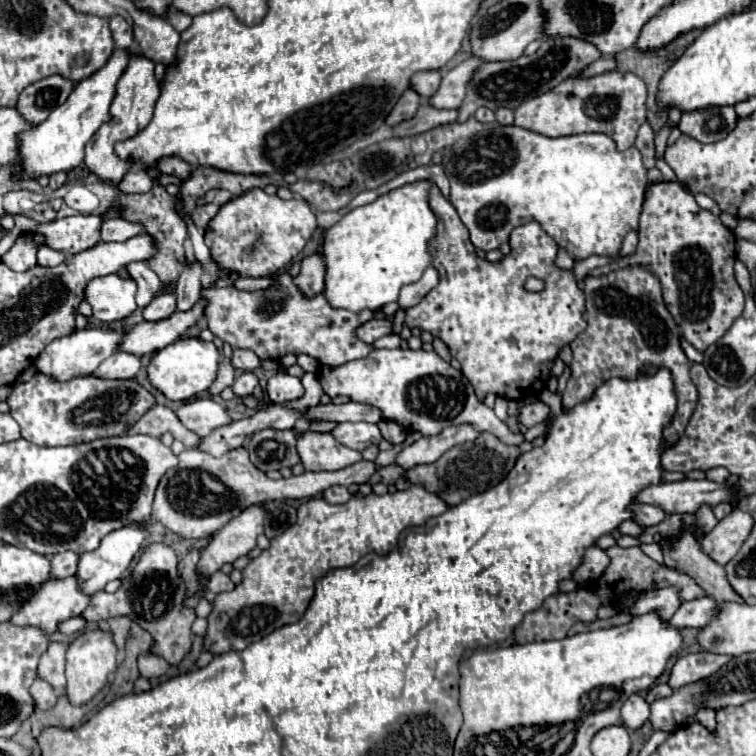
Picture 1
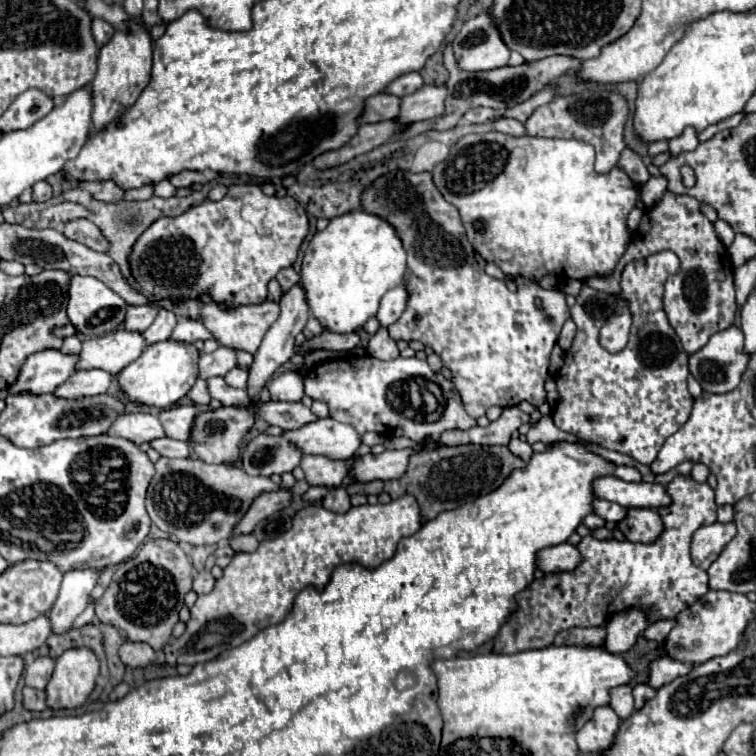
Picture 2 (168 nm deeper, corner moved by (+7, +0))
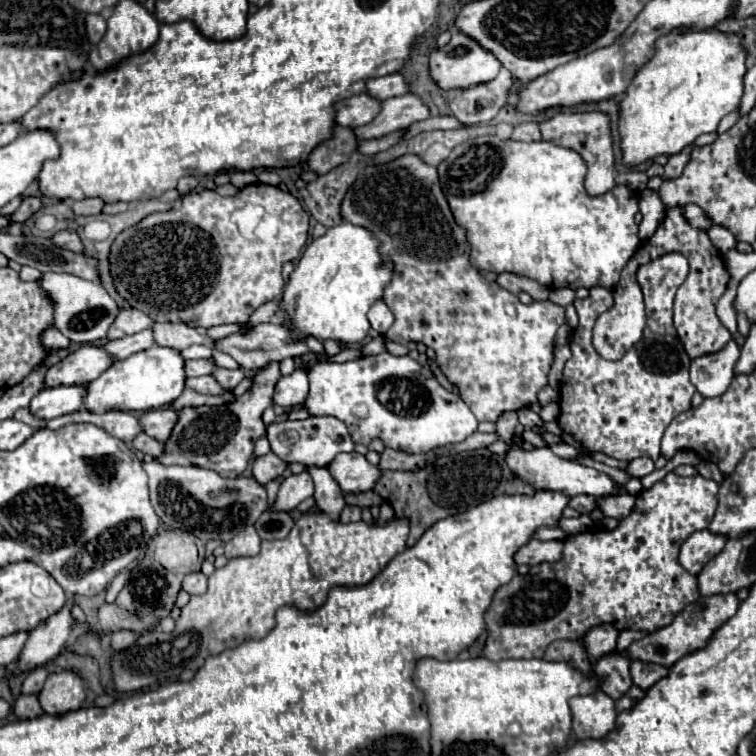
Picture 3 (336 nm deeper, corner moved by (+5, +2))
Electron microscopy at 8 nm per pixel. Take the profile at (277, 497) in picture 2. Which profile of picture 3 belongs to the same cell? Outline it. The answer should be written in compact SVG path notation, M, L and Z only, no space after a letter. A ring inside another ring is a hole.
M305 468L301 474L289 476L289 478L285 478L285 480L281 482L279 494L277 494L277 502L275 502L275 510L289 512L289 510L293 510L297 504L301 504L303 500L311 498L313 492L315 492L313 478L311 478L309 470Z

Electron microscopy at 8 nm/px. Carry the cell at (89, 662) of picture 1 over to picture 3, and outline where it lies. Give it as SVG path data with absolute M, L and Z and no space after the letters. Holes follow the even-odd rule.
M71 670L51 674L39 692L39 702L45 714L67 714L79 710L85 700L83 680Z

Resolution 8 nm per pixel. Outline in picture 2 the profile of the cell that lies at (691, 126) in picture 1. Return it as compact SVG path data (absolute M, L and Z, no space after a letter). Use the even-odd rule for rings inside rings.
M685 128L683 134L669 140L669 150L671 154L679 154L685 150L695 150L697 144L699 144L699 132L695 132L695 128Z

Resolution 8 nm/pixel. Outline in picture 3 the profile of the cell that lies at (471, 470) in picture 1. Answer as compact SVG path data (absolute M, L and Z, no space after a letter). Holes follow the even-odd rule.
M487 448L461 452L455 456L441 456L433 464L415 472L383 472L373 486L385 502L391 504L397 518L411 520L407 546L413 546L429 526L435 522L465 512L497 494L533 494L533 488L521 482L505 464L503 456L489 452Z

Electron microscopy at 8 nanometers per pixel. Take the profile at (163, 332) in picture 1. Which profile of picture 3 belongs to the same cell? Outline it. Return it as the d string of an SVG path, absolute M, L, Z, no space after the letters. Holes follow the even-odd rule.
M85 344L45 372L45 388L89 384L113 362L115 360L105 352L103 346Z

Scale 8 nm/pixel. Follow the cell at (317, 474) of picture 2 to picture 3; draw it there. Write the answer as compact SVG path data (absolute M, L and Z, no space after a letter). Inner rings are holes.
M309 468L313 482L315 482L315 502L317 508L325 514L329 514L329 518L339 520L341 510L345 508L345 500L343 500L343 492L337 486L337 482L331 478L327 468Z

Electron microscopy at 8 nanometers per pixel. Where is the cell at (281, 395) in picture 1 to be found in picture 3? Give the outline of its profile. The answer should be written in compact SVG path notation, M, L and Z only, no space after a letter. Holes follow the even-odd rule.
M295 370L291 376L283 376L275 386L273 402L285 408L303 404L309 394L309 380L305 370Z

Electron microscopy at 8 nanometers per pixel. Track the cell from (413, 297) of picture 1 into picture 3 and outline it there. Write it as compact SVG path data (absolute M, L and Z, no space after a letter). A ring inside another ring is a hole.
M377 300L377 302L371 306L367 318L369 318L369 322L371 322L371 328L375 328L379 334L385 334L385 332L389 330L389 326L393 324L393 320L395 320L393 314L391 314L391 310L387 308L387 304L385 304L383 300Z

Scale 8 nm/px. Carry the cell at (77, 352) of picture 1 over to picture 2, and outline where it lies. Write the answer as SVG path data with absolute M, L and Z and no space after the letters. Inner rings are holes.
M55 348L35 352L25 360L19 378L9 388L9 392L19 392L19 390L29 390L33 394L55 392L55 388L75 372L77 362L79 354L67 354Z

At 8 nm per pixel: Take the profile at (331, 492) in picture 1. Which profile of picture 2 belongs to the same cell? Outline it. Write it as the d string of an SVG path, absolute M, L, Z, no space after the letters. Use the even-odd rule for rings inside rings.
M333 488L325 494L323 498L323 506L327 510L333 510L333 512L347 512L351 508L351 502L349 502L349 494L345 492L345 488Z

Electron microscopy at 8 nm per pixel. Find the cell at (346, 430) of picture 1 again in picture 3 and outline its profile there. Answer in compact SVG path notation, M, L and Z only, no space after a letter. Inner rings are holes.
M331 416L323 418L307 418L307 420L285 420L267 426L267 440L271 444L271 450L287 464L299 462L303 466L327 466L339 452L353 452L353 440L349 436L347 426Z

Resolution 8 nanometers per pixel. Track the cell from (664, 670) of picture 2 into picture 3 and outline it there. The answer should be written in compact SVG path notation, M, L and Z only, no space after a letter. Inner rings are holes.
M633 660L631 662L631 678L633 678L633 684L639 686L641 690L649 690L663 676L667 676L667 668L665 666L647 664L647 662L639 662L639 660Z

